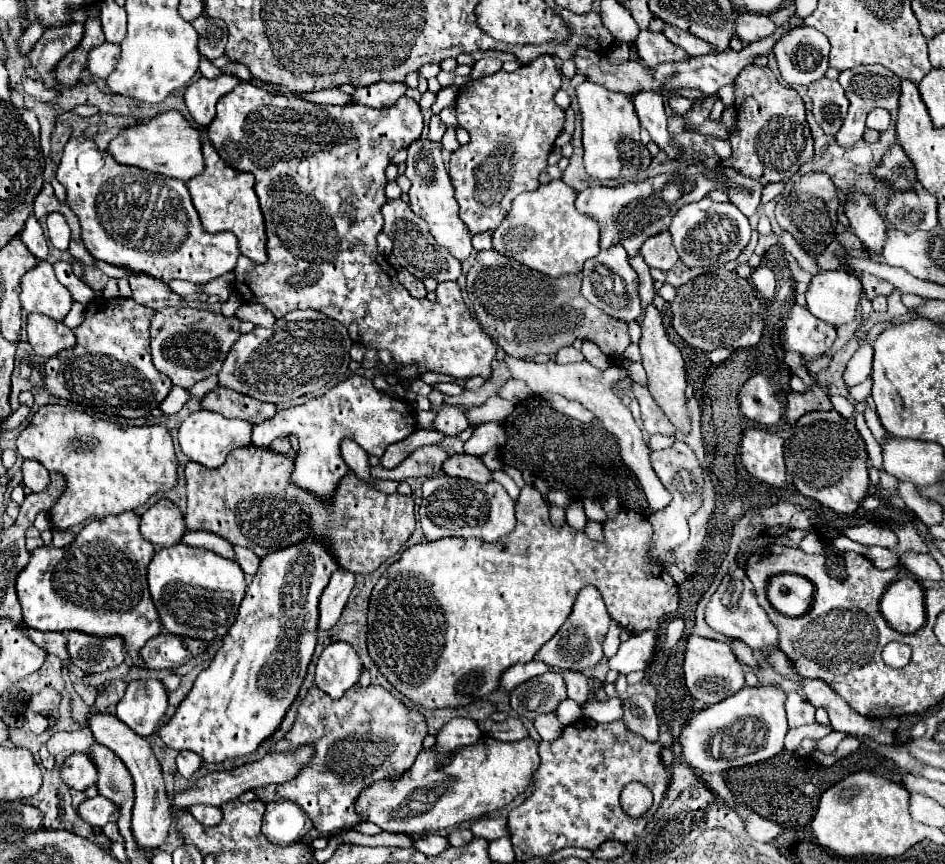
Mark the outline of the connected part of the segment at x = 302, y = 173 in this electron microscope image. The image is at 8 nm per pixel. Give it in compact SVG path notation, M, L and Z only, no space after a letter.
M239 83L233 91L229 91L229 95L223 95L217 101L217 115L213 119L213 123L207 127L209 137L217 149L217 153L221 155L221 159L231 165L233 169L239 171L251 171L255 175L255 193L259 197L261 203L261 211L265 217L265 229L267 229L267 263L263 265L255 265L255 261L241 257L237 261L235 267L235 291L239 291L243 295L245 301L249 303L263 303L277 319L287 315L293 309L315 309L315 311L323 311L325 315L329 315L331 319L343 323L349 331L349 335L355 335L355 343L361 343L367 349L389 349L395 363L403 365L403 369L399 369L399 375L405 379L413 379L417 377L419 371L435 371L435 373L445 373L451 375L455 379L469 379L475 375L481 377L491 377L491 361L495 359L495 345L491 343L491 339L481 331L479 323L469 315L461 293L459 293L459 285L455 281L447 281L447 283L439 283L437 285L437 301L431 303L429 299L415 299L409 295L409 291L399 283L397 279L397 271L393 269L393 265L389 265L387 257L383 257L377 251L377 235L383 229L383 217L381 217L381 203L385 203L385 185L387 185L387 177L385 177L385 169L391 163L393 155L403 149L409 147L413 143L413 139L417 139L423 131L423 115L419 109L419 103L413 101L411 97L403 95L401 99L397 99L397 103L389 109L371 109L371 107L361 107L361 105L315 105L309 101L303 101L299 97L293 95L273 95L265 89L259 89L251 83Z

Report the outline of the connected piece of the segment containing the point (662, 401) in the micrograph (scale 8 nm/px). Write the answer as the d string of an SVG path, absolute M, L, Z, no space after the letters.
M647 305L645 317L641 321L641 329L643 329L643 337L639 341L639 347L641 347L643 367L645 367L647 379L649 379L649 393L653 395L657 405L665 411L669 421L687 433L689 419L687 419L687 401L685 401L685 361L683 361L677 345L673 345L669 341L665 325L663 325L663 315L655 305Z

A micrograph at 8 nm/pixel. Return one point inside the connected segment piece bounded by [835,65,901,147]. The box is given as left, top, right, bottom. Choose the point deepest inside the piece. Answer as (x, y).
(873, 86)

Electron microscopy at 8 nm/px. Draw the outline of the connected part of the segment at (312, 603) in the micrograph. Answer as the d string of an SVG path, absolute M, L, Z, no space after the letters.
M319 537L303 539L295 545L261 557L261 567L247 587L237 621L225 635L221 649L213 657L211 665L201 671L191 693L183 699L171 721L159 729L159 737L167 747L177 751L189 749L199 753L205 761L219 763L231 757L253 753L259 743L279 727L285 711L293 703L305 679L307 665L315 651L319 595L327 587L331 573L337 569L339 563L335 555Z

